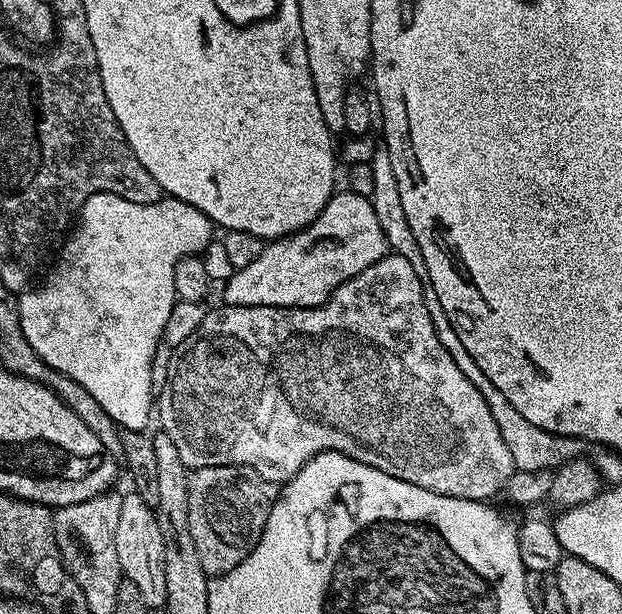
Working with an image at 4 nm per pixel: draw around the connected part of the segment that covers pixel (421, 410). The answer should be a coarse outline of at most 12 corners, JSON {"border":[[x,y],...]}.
{"border":[[414,260],[210,308],[156,420],[187,470],[516,471]]}

